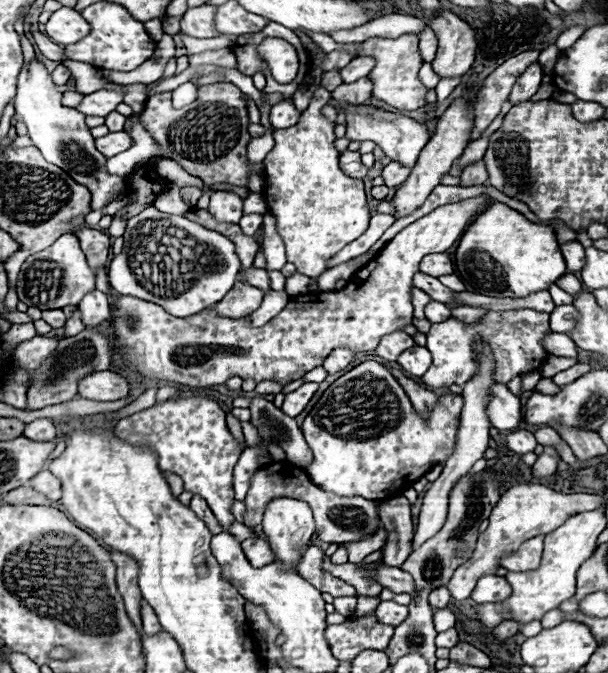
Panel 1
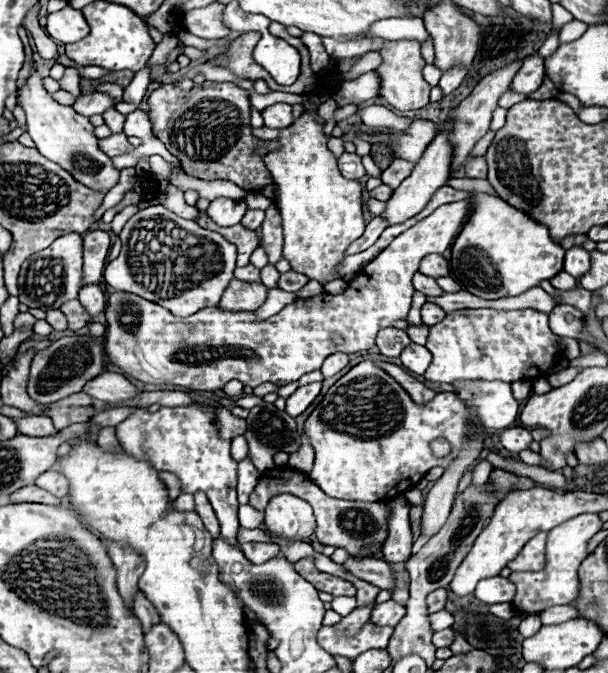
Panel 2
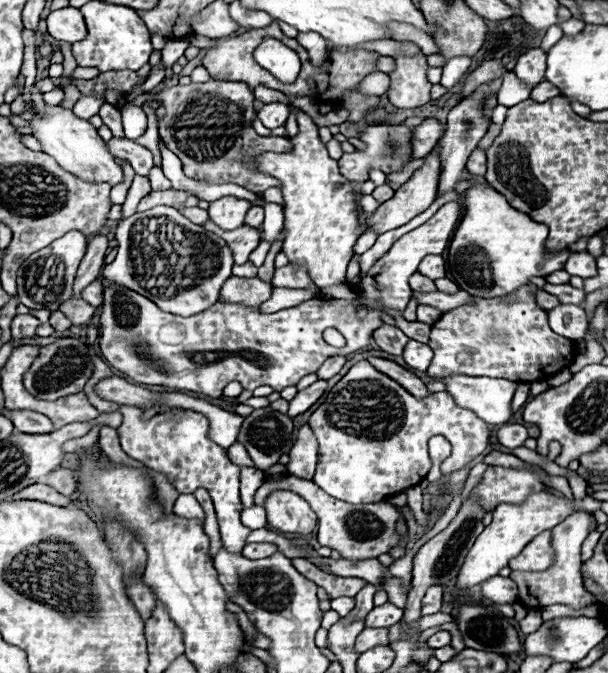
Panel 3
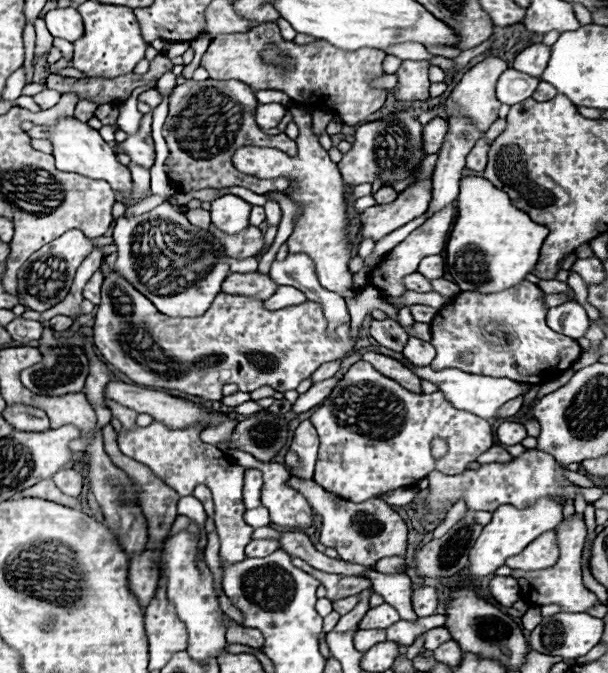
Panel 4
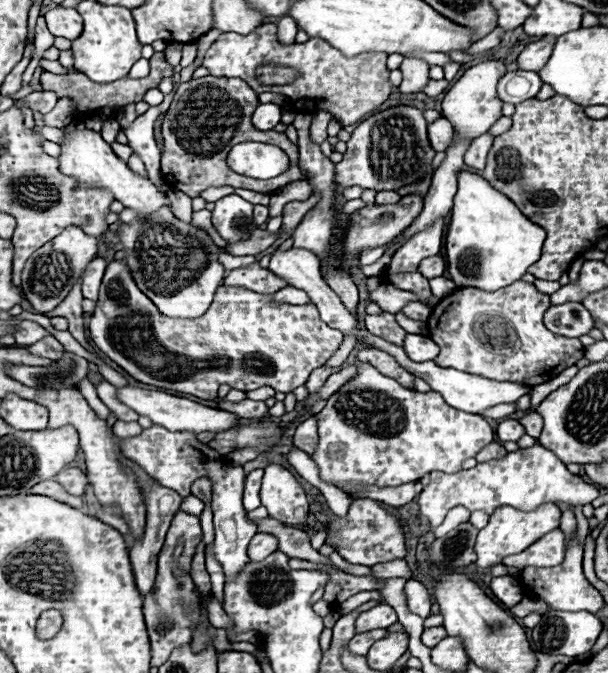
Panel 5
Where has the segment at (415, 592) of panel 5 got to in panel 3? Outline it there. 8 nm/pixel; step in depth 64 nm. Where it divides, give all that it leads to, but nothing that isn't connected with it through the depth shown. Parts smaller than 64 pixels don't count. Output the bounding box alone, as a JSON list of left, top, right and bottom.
[422,588,442,614]

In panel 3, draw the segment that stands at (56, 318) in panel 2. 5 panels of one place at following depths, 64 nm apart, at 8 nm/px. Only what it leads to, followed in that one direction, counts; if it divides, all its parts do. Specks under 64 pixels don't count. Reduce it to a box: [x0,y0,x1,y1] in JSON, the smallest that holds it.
[48,310,72,330]

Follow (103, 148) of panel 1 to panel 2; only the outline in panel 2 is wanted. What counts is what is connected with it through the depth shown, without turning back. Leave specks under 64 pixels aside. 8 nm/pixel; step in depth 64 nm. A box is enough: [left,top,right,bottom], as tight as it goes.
[100,132,134,158]

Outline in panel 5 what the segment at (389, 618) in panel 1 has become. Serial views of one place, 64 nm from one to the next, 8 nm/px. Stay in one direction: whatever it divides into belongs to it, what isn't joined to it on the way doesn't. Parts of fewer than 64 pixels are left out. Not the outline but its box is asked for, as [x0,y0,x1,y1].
[356,604,398,632]

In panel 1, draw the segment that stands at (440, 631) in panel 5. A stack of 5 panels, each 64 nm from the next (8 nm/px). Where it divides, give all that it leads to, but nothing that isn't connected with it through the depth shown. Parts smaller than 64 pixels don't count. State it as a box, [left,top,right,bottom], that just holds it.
[436,628,458,648]

